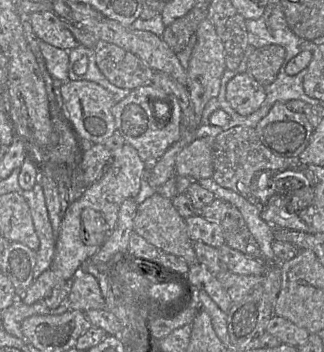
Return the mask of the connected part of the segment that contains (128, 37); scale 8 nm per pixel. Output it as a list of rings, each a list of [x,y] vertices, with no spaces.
[[[103,17],[102,20],[86,19],[80,24],[81,28],[93,34],[98,40],[115,44],[124,50],[139,57],[153,71],[162,72],[175,79],[180,84],[187,86],[187,71],[181,66],[177,54],[162,40],[162,38],[152,32],[135,30],[129,26],[124,26],[119,22]]]

